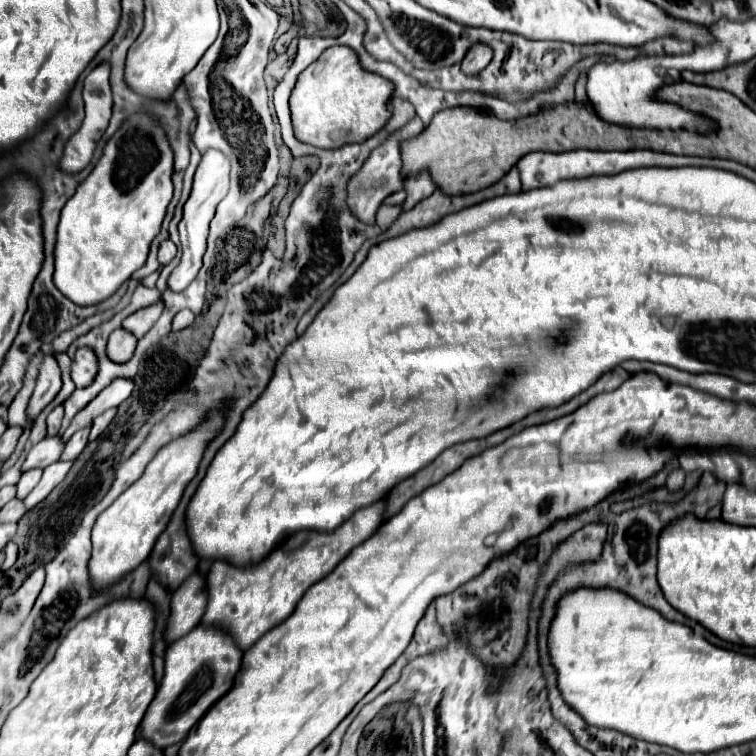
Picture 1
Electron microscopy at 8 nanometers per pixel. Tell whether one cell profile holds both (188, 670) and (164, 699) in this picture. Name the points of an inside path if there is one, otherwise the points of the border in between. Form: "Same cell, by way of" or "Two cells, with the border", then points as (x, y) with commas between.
Same cell, by way of (178, 686)

